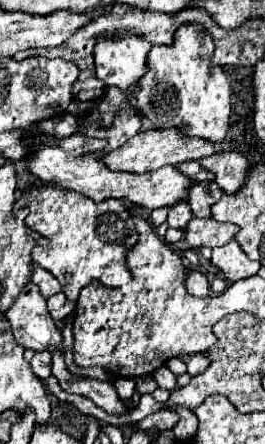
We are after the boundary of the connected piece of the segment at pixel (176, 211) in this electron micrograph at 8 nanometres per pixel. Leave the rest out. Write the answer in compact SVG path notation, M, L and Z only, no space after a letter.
M179 201L177 205L171 207L167 223L169 223L169 227L185 227L191 217L193 217L193 213L191 213L189 203L187 201Z

